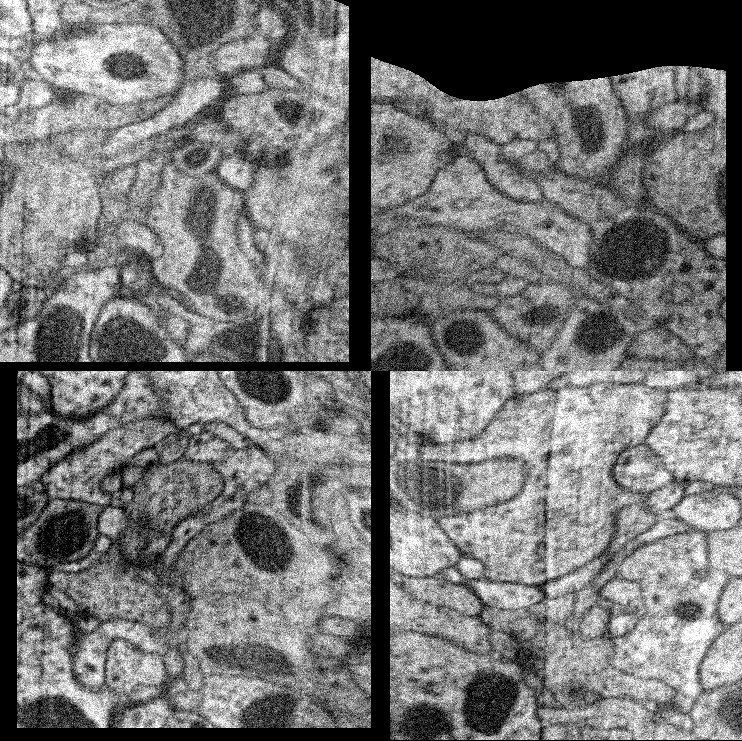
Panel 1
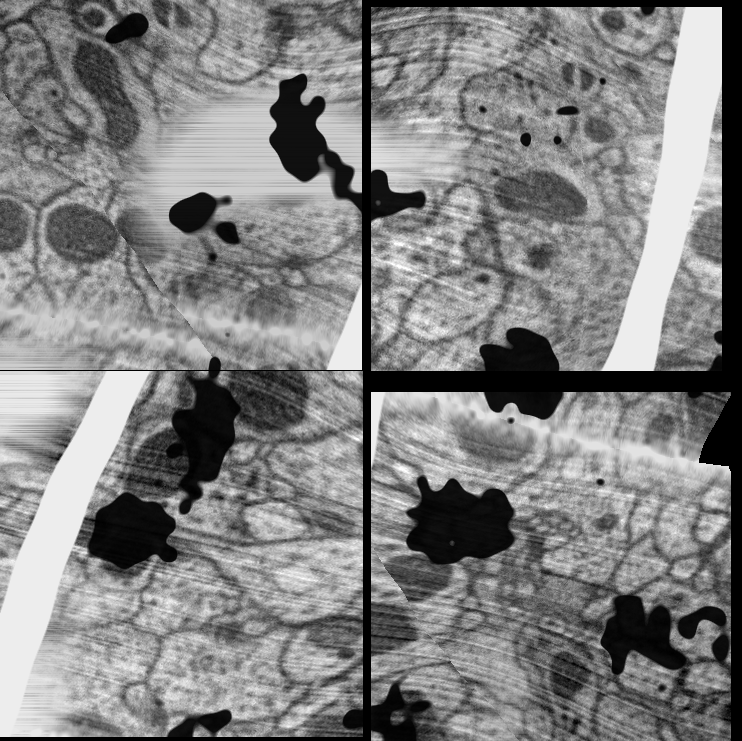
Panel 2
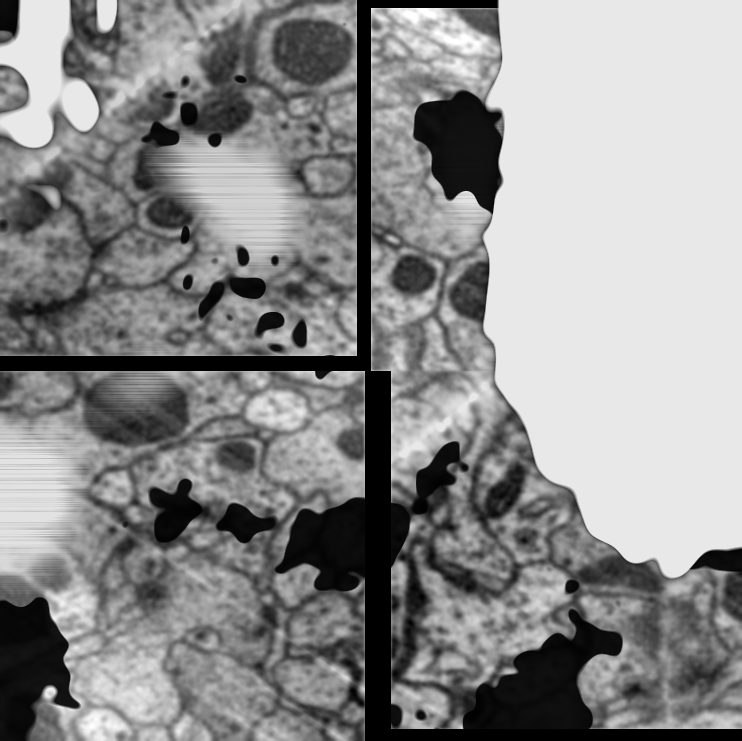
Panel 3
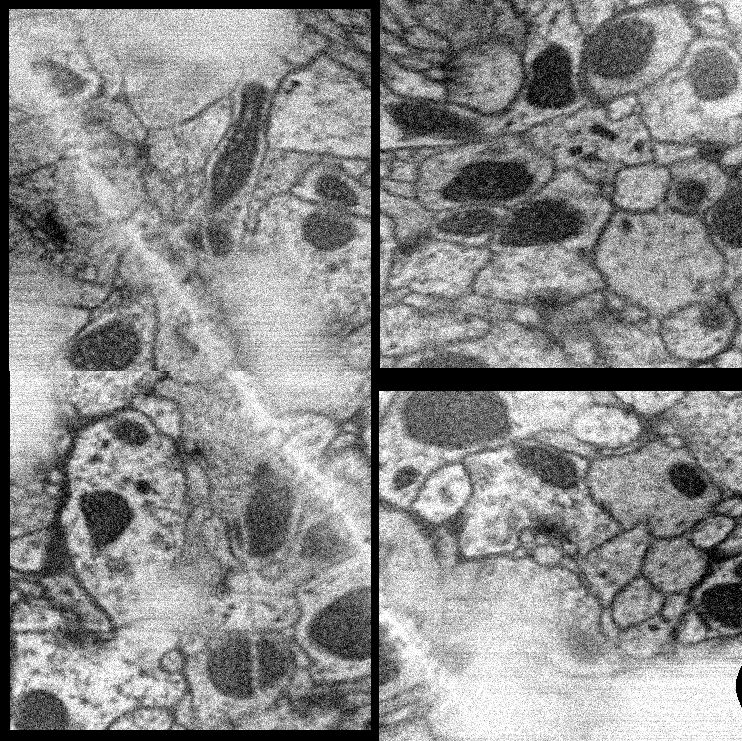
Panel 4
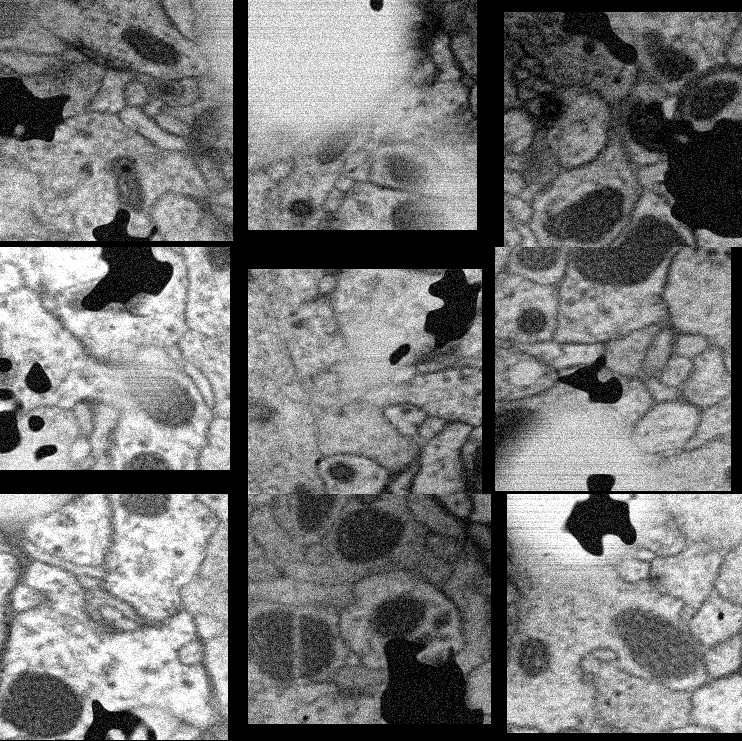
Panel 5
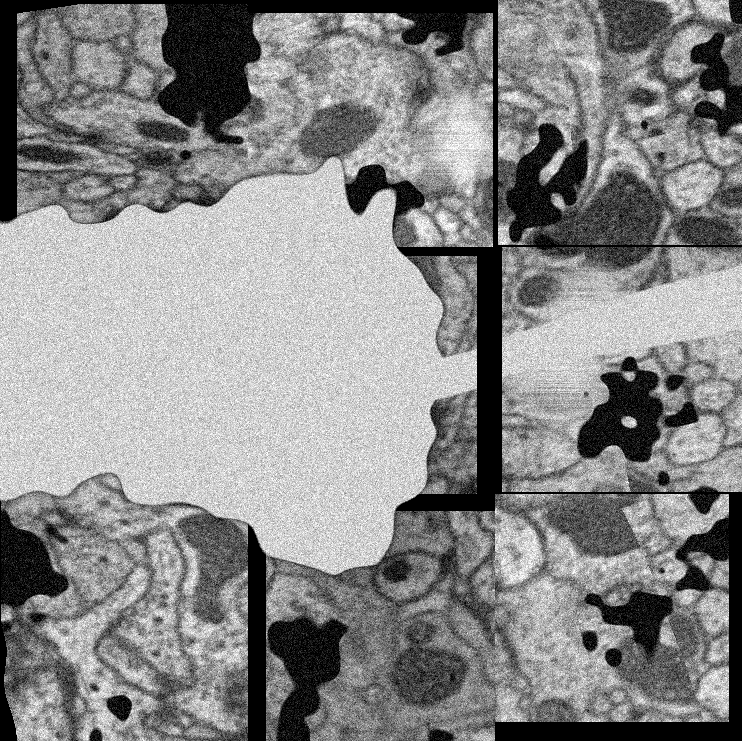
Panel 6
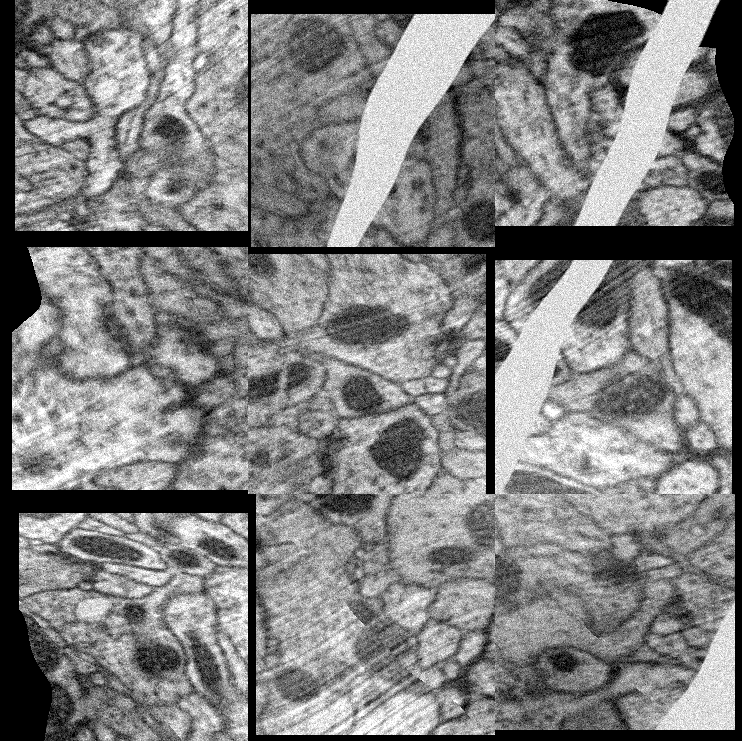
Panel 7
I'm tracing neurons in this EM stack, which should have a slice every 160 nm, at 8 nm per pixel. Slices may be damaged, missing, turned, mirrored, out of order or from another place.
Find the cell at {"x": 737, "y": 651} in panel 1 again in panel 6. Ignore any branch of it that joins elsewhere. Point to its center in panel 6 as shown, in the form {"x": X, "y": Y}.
{"x": 719, "y": 610}

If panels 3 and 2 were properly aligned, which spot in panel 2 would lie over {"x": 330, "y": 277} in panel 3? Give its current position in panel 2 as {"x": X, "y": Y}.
{"x": 266, "y": 625}

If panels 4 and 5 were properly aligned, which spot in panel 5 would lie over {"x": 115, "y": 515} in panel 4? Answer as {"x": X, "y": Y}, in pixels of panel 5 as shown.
{"x": 146, "y": 503}

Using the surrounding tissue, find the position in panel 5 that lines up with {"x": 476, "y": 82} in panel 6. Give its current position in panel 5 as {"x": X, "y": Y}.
{"x": 520, "y": 59}

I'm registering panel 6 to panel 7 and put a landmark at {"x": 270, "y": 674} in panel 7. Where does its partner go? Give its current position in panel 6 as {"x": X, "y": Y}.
{"x": 517, "y": 717}

